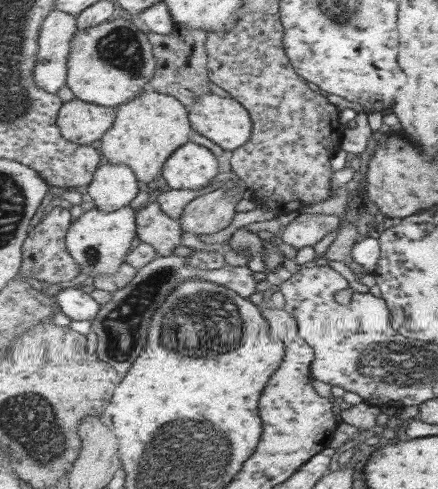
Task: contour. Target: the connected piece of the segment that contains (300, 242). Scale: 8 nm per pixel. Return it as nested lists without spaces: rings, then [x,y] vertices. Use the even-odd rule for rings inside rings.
[[[310,213],[299,214],[292,222],[290,222],[283,232],[282,240],[294,249],[304,249],[308,245],[320,245],[320,241],[324,239],[314,239],[314,225],[320,225],[318,233],[326,233],[322,231],[322,225],[326,227],[334,227],[332,223],[322,223],[326,217],[336,217],[334,215],[311,215]]]

